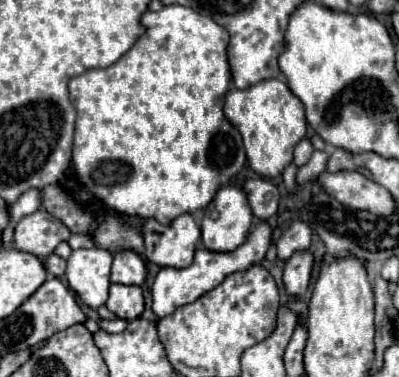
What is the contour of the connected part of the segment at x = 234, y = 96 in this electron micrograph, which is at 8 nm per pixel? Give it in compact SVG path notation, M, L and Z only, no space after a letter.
M265 79L247 89L229 89L225 95L225 115L241 131L247 161L253 171L277 177L293 161L293 147L307 135L303 103L289 91L283 79Z

